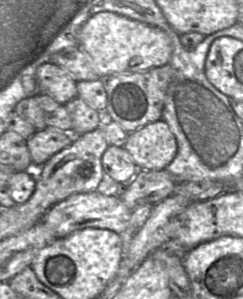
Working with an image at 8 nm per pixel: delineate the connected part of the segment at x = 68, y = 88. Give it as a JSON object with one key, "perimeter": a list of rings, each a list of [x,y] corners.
{"perimeter":[[[46,63],[37,69],[40,95],[46,95],[65,105],[78,96],[77,82],[61,67]]]}

